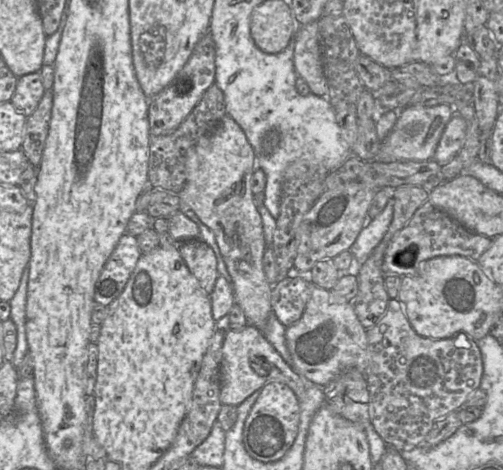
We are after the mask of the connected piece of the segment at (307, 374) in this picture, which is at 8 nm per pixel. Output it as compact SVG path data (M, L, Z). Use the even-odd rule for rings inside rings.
M311 282L311 295L301 319L286 329L285 338L293 360L293 369L303 379L316 385L326 385L349 369L357 369L365 376L368 365L366 330L359 322L350 303L337 304L330 301L331 292Z

